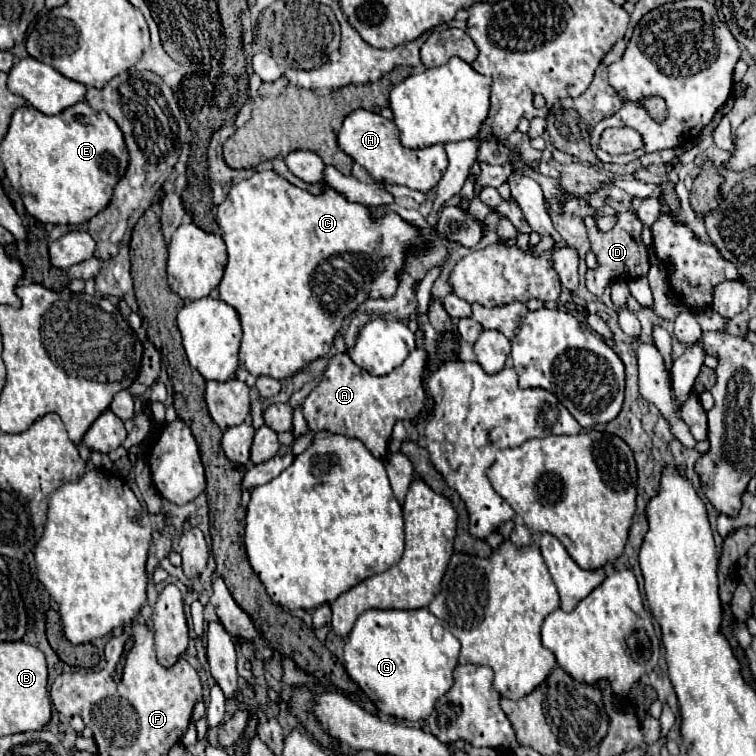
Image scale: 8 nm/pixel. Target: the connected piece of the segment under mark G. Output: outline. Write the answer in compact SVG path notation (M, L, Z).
M371 609L357 617L355 627L345 641L345 667L351 679L365 691L365 695L375 703L379 711L405 721L421 721L433 711L437 699L451 689L459 647L461 647L459 641L443 627L435 615L431 615L429 609L415 611Z

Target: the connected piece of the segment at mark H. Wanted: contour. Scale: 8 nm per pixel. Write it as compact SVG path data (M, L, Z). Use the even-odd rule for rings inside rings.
M357 109L345 117L339 131L339 147L351 155L359 165L363 165L373 179L389 181L393 185L405 185L427 193L437 185L443 171L447 169L447 155L443 145L431 145L425 149L407 149L399 141L397 127L391 119L381 117L379 113Z

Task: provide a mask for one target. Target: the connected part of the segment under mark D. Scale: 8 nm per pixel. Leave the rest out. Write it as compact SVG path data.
M623 211L615 215L617 223L613 225L611 231L599 231L595 221L587 221L587 235L591 241L591 251L597 255L597 267L587 269L585 273L585 283L587 289L593 295L601 295L609 283L613 281L633 281L637 277L647 275L649 271L649 259L647 259L647 247L641 241L643 233L643 223L639 221L635 211Z

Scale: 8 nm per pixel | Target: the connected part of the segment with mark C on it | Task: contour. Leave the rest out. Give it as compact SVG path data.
M271 169L259 171L253 177L231 185L231 191L227 193L225 201L217 207L217 223L223 231L223 241L225 241L227 253L229 253L229 263L225 267L225 275L217 287L217 293L219 293L219 301L231 305L241 319L243 341L241 341L241 349L239 349L239 359L251 375L255 375L255 377L269 375L273 379L293 377L305 365L327 355L345 317L349 317L349 313L355 313L357 307L363 303L363 293L367 293L367 299L379 299L379 297L387 299L387 295L395 295L395 287L399 285L399 271L403 271L403 255L407 255L407 247L411 247L411 243L415 243L415 239L419 239L419 229L415 225L407 223L405 219L401 219L399 215L395 215L393 211L387 211L379 219L373 219L369 207L365 207L361 203L351 203L347 197L343 197L333 187L325 187L325 191L321 195L313 195L307 189L299 189L299 187L291 185L289 181L285 181Z

